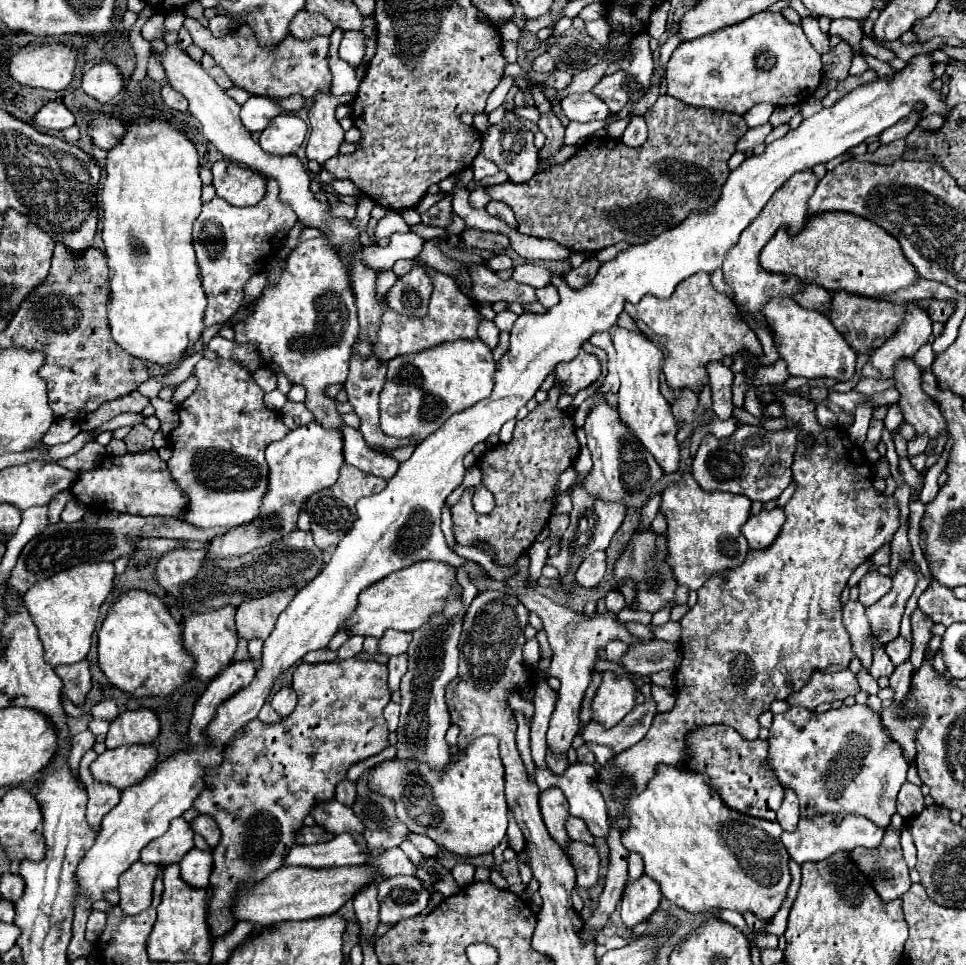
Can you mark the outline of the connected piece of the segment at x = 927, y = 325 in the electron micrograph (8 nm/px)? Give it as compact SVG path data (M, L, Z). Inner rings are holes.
M912 304L908 306L896 334L874 352L870 362L884 374L884 378L892 378L894 362L900 358L914 356L922 344L930 342L930 336L932 320L928 318L928 312L922 306Z

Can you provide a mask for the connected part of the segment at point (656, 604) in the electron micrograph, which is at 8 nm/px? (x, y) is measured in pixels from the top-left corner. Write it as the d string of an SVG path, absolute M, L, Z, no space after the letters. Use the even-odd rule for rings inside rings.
M652 530L642 532L638 538L630 540L626 550L622 552L620 560L616 562L616 580L618 586L626 580L634 578L638 582L638 596L636 602L640 604L640 610L648 612L658 612L662 606L674 600L674 590L676 590L676 580L672 578L672 568L666 562L666 540L658 538Z

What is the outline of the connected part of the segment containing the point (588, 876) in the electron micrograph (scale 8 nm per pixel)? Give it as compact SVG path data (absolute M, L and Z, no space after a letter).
M570 840L566 856L570 858L570 862L576 870L578 886L590 888L598 882L598 854L596 854L594 846Z

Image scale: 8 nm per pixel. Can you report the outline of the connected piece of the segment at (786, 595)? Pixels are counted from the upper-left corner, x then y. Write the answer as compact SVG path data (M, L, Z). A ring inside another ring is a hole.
M776 392L776 398L784 406L786 426L800 428L798 448L792 462L796 490L784 506L786 522L778 538L768 548L752 550L742 566L712 574L712 578L708 578L708 582L698 590L696 606L692 606L680 620L682 662L676 670L676 706L672 712L656 714L648 734L638 744L606 762L598 778L608 786L630 782L634 792L642 792L660 764L678 766L682 762L688 754L686 732L704 724L726 724L732 726L744 740L756 740L760 730L758 716L766 712L774 700L786 700L788 694L800 690L816 670L846 670L854 656L848 632L840 622L840 594L852 572L872 558L876 550L892 542L892 536L900 526L898 500L874 490L872 464L862 454L862 448L850 440L846 430L838 426L822 426L814 414L814 402L784 392ZM806 436L812 436L812 446L804 444Z

